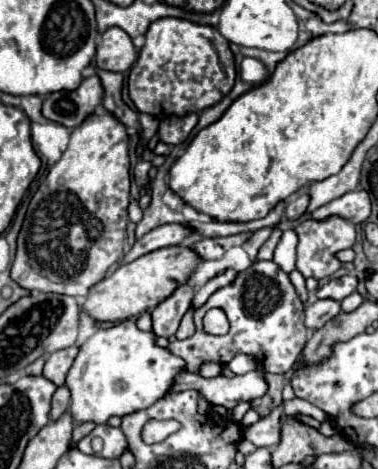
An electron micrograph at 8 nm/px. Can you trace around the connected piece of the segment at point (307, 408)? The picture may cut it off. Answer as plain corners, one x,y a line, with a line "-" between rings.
293,398
293,400
285,400
283,402
283,416
281,418
287,418
289,415
303,414
313,417
319,422
324,422
327,420
327,416
315,408
313,404
305,402
305,400
299,400
299,398

